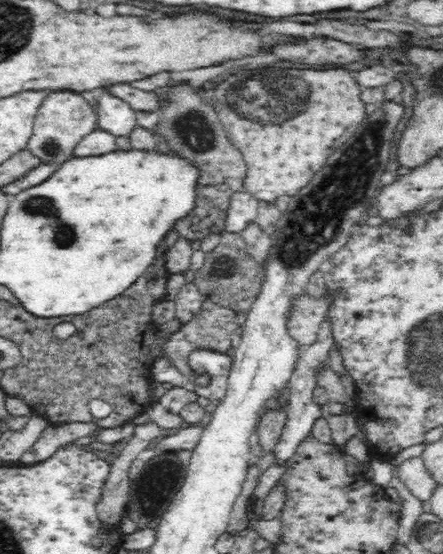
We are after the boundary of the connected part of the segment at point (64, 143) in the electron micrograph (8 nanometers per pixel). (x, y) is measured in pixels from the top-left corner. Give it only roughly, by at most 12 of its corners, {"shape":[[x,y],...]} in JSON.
{"shape":[[51,93],[39,107],[29,153],[41,163],[73,159],[97,130],[79,93]]}

